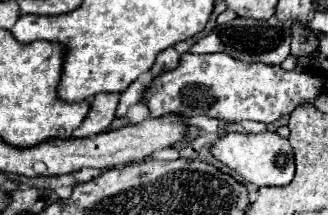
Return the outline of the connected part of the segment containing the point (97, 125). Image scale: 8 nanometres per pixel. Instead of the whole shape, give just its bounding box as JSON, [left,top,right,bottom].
[72,94,120,138]

